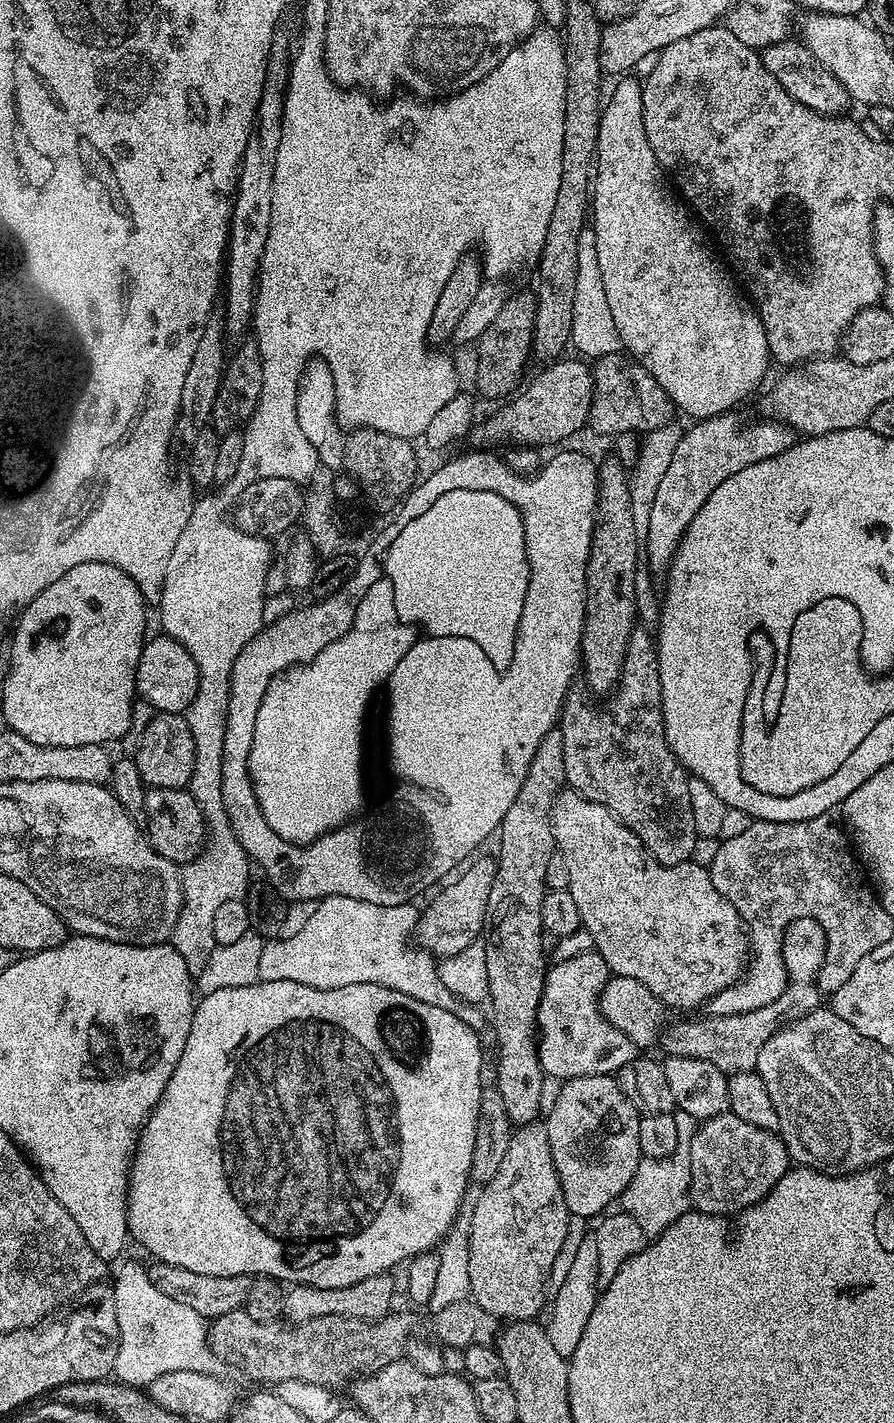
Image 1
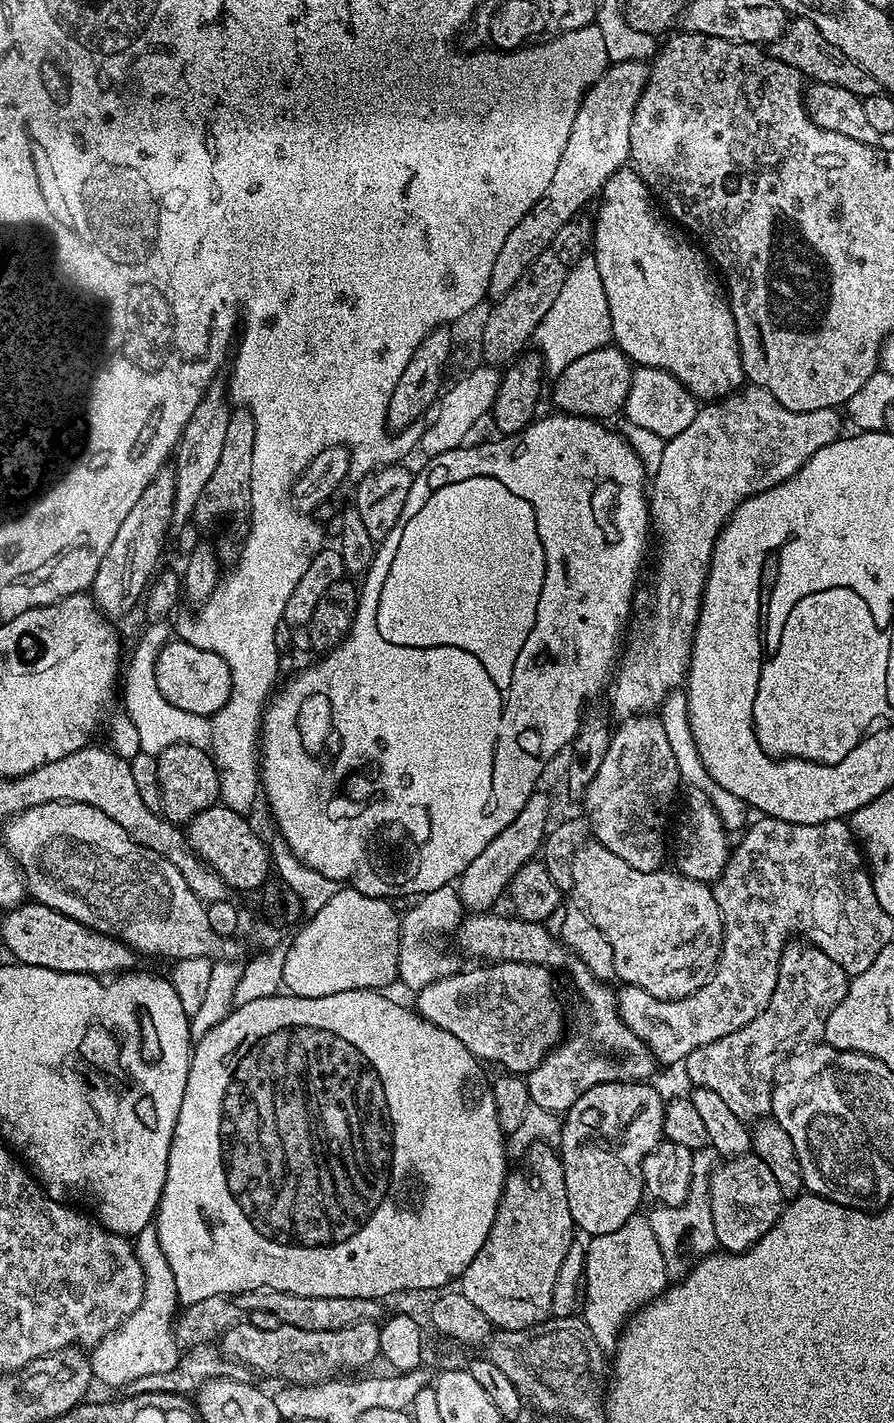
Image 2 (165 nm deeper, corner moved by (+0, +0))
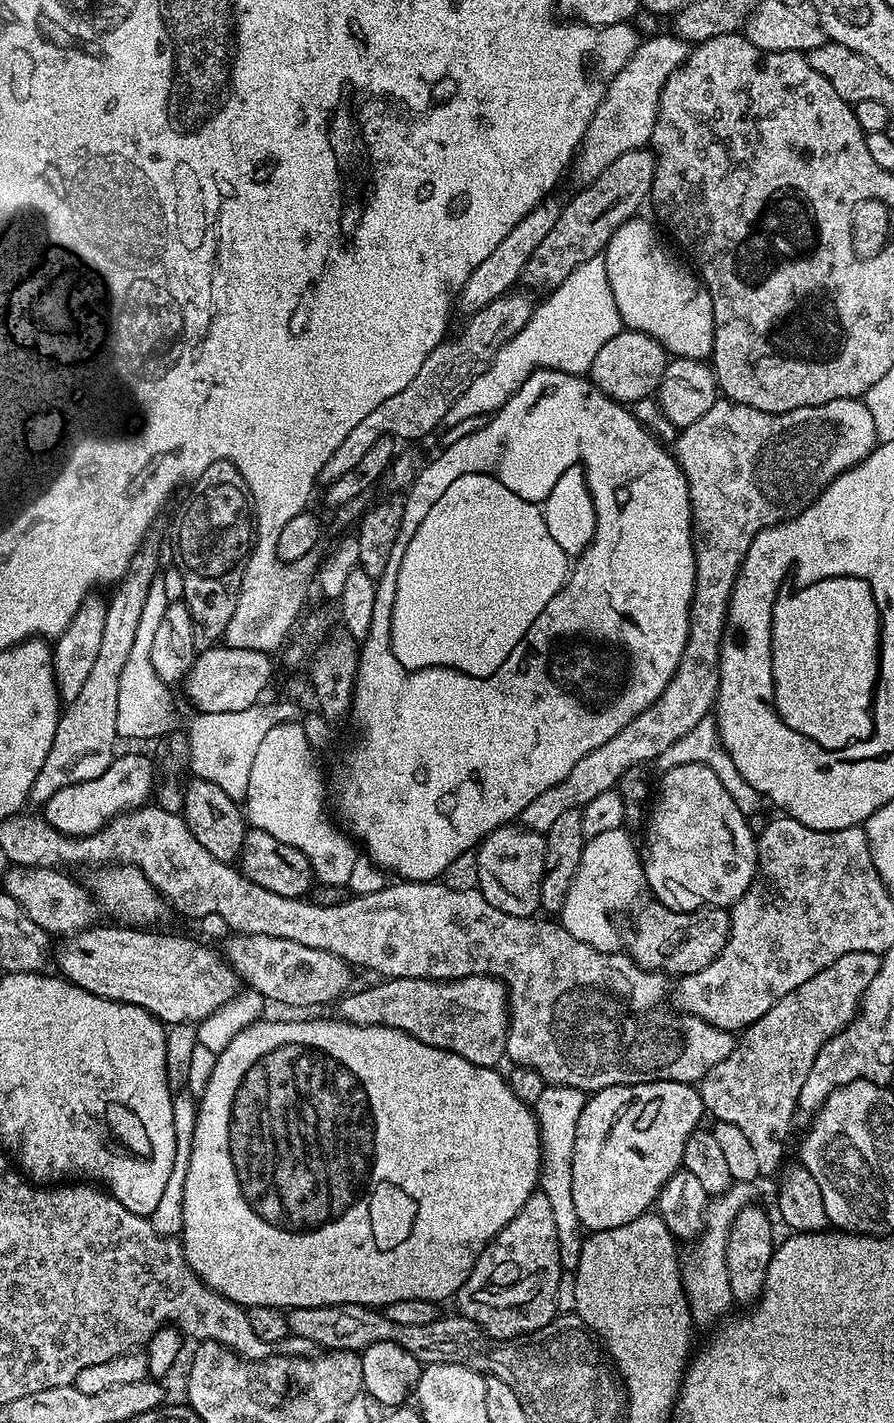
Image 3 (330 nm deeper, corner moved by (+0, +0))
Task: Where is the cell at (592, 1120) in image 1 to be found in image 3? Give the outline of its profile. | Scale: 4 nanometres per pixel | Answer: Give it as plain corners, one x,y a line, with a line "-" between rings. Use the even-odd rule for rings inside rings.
655,1080
645,1084
619,1084
603,1088
588,1096
586,1106
582,1110
582,1118
578,1118
578,1134
574,1138
574,1210
578,1210
581,1229
589,1233
610,1230
614,1226
626,1226
626,1222
634,1222
634,1218
645,1215
659,1198
660,1191
667,1184
669,1176
674,1175
684,1163
684,1144
693,1130
701,1127
700,1119
705,1119
704,1103
699,1091
691,1084

